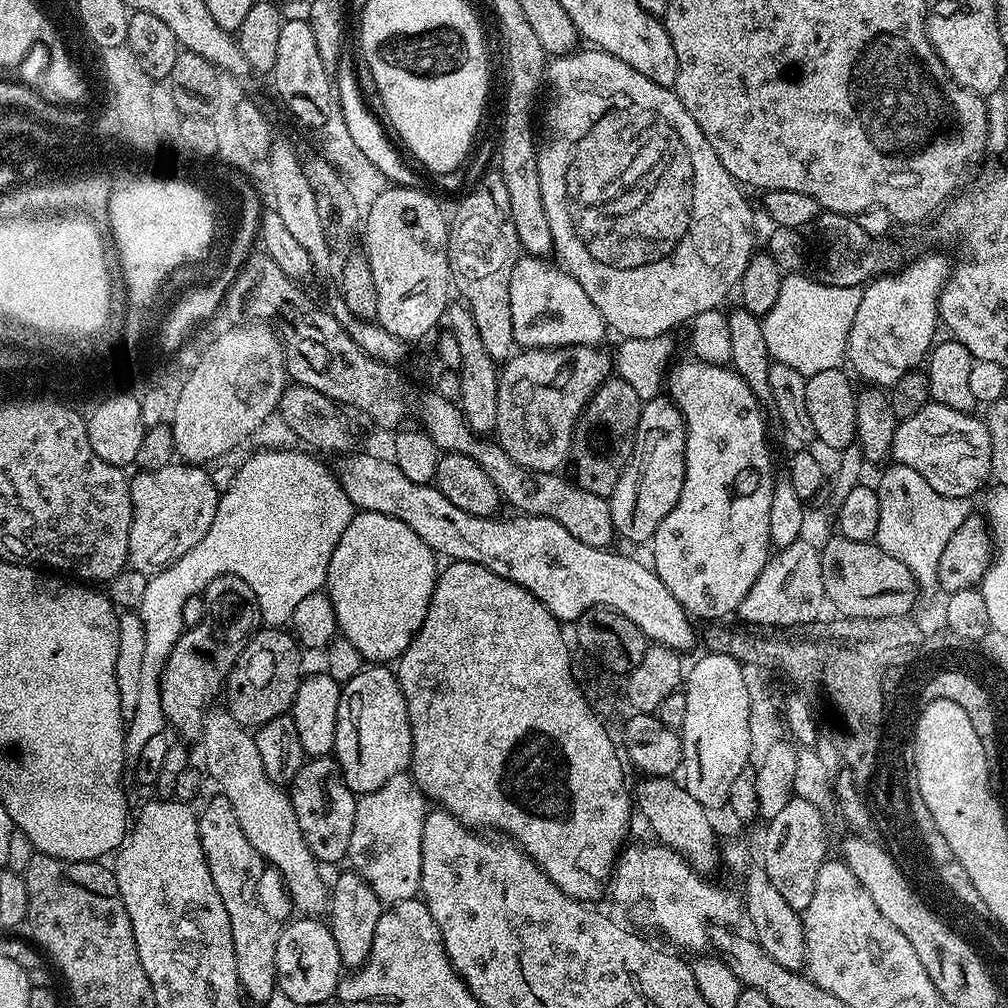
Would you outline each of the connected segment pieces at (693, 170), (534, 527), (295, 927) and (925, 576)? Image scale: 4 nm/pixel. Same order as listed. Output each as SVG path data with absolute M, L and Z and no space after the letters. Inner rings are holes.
M591 46L585 47L583 50L567 52L564 56L557 56L549 63L546 69L546 80L552 84L552 101L548 104L548 137L542 140L538 148L538 178L542 186L542 206L546 206L546 218L550 218L550 234L552 235L552 246L555 255L560 255L559 263L565 272L569 272L578 282L578 286L582 286L582 290L586 290L586 294L590 294L590 302L594 302L594 306L598 306L598 310L602 314L605 325L609 329L612 328L616 332L621 332L621 337L627 338L629 341L634 339L650 339L656 335L666 335L671 333L679 324L687 325L696 319L698 314L702 314L706 310L714 310L723 305L723 300L728 295L733 295L734 289L739 285L742 274L746 270L746 266L754 253L757 251L756 236L752 233L752 208L748 205L748 200L744 197L745 189L737 184L735 178L726 170L726 166L722 166L722 162L718 158L718 154L714 150L714 146L710 146L710 142L706 142L706 134L702 134L702 130L698 126L698 122L694 122L694 118L690 118L690 114L686 110L686 106L682 106L682 102L677 98L672 88L664 88L658 82L654 82L650 78L646 78L646 74L638 74L638 70L634 70L634 66L626 66L626 62L622 62L618 58L614 58L608 52L601 52L599 48ZM608 168L616 168L612 172L612 176L608 173ZM664 180L676 180L672 184L672 188L676 191L676 205L673 208L660 208L660 200L664 200L668 196L668 184Z
M360 451L341 455L337 459L340 461L334 464L336 478L342 490L346 490L353 509L386 514L398 518L398 522L406 522L437 557L486 566L486 570L534 594L534 598L561 622L575 622L591 608L613 608L630 618L651 643L685 650L695 642L693 621L678 598L666 590L666 582L662 582L647 563L639 564L608 548L586 546L586 542L578 542L566 526L545 516L512 514L509 520L500 520L466 514L466 510L458 510L450 498L443 496L439 488L410 482L391 459L383 460Z
M296 919L300 920L293 924L285 923L280 929L276 951L276 987L279 995L304 1006L332 1000L337 995L342 979L338 942L334 942L332 929L323 919Z
M893 463L891 467L883 469L885 472L880 476L880 484L875 485L880 515L875 543L879 544L882 550L886 550L886 554L894 554L894 558L898 558L898 562L902 562L902 566L910 570L921 593L937 591L938 558L942 558L942 550L946 550L946 542L950 542L954 530L958 530L958 526L962 526L962 522L966 522L966 518L973 515L973 501L938 494L938 490L934 490L934 486L930 486L930 482L926 482L926 478L918 474L918 470L910 470L910 466Z

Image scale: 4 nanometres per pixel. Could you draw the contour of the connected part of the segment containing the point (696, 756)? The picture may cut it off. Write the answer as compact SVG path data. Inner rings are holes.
M727 651L712 652L709 656L704 656L696 665L689 667L686 672L686 687L683 689L686 694L686 722L678 730L680 741L682 742L682 750L684 751L684 763L682 765L682 783L684 789L692 795L698 803L706 809L715 810L715 808L724 808L730 798L730 786L738 779L738 774L742 774L744 768L749 767L749 758L751 754L750 744L750 706L751 694L748 690L748 680L746 679L745 665L729 656Z

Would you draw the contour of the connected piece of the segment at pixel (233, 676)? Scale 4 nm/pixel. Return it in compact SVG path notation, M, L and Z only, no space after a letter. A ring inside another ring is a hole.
M264 626L242 650L238 662L228 675L226 710L249 730L260 728L270 718L285 715L300 689L300 655L302 649L291 631L280 626Z

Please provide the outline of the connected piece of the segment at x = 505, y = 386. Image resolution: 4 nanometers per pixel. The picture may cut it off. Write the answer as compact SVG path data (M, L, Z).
M575 344L565 348L525 348L517 351L499 369L498 422L495 435L500 448L506 450L506 454L510 454L510 458L514 458L518 466L527 468L533 474L555 473L563 464L565 467L572 450L576 423L598 386L602 386L609 379L614 368L613 357L609 354L607 356L602 349L603 347L590 344Z

